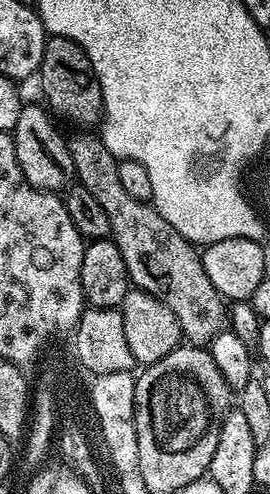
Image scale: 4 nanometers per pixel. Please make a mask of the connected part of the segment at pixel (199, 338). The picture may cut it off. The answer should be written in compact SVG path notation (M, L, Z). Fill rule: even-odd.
M78 134L75 140L69 141L69 145L77 183L92 190L92 194L96 194L96 202L100 202L100 206L104 206L104 214L108 214L110 223L110 236L124 258L124 266L130 275L131 285L135 289L152 294L158 300L165 300L168 310L172 310L172 314L176 314L176 318L180 322L183 337L191 345L209 345L210 341L223 331L228 312L224 307L223 297L219 296L216 286L212 286L212 282L204 270L199 249L190 241L185 240L149 203L132 198L132 194L128 194L128 190L124 190L124 186L120 186L119 157L113 156L108 150L108 146L104 146L104 142L97 135Z

